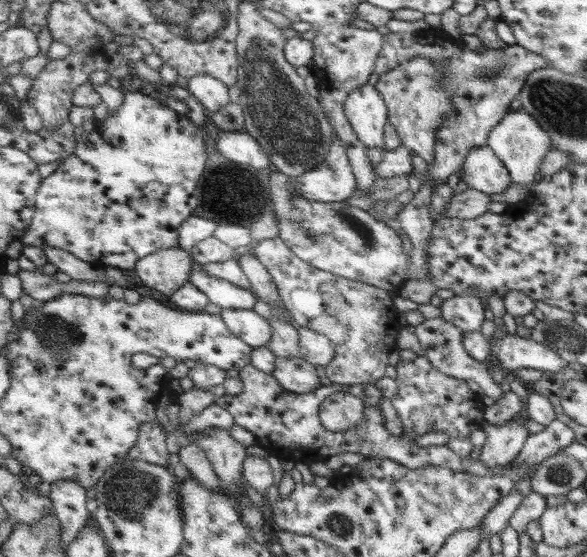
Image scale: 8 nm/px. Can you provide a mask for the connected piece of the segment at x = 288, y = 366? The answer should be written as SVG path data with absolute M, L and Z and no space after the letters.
M280 357L274 375L287 390L305 394L323 386L317 365L305 357Z

